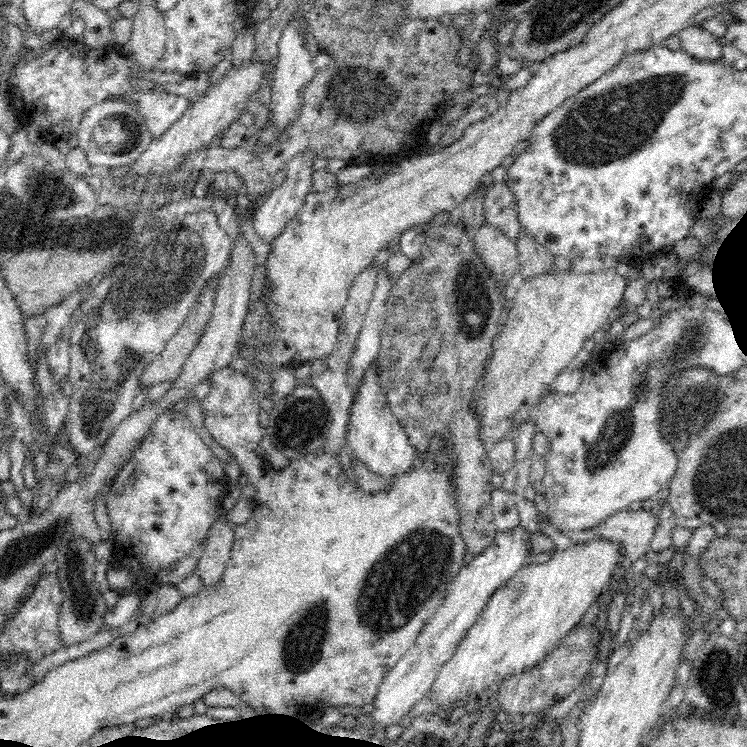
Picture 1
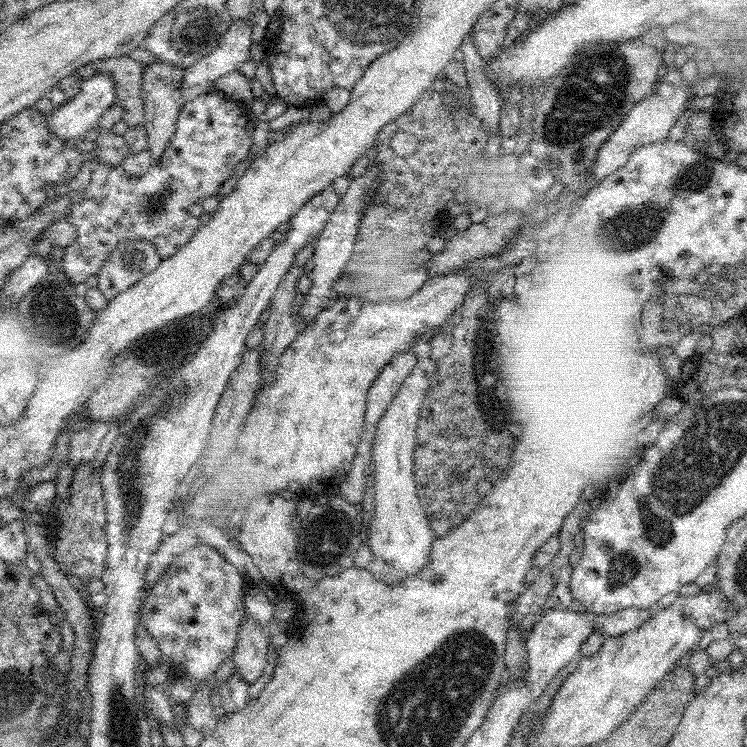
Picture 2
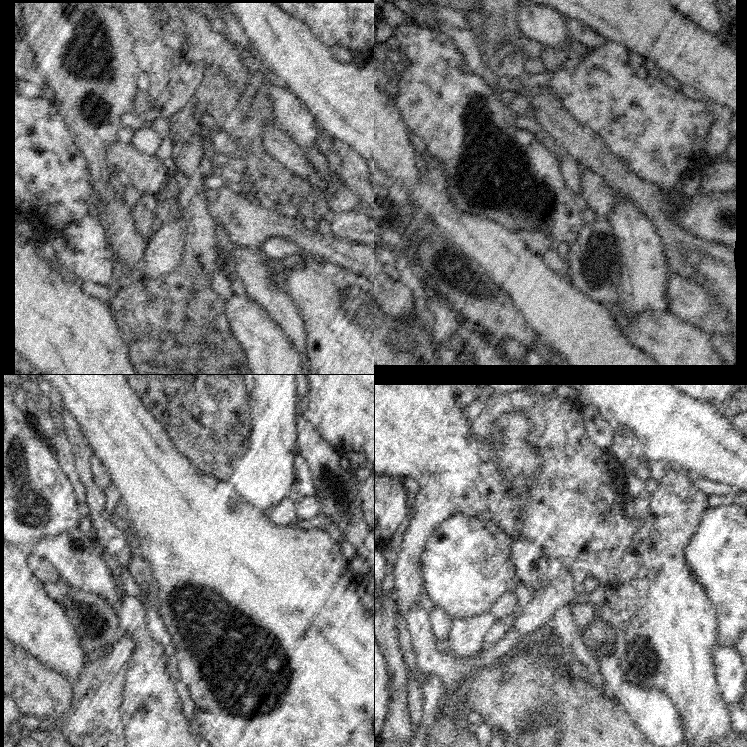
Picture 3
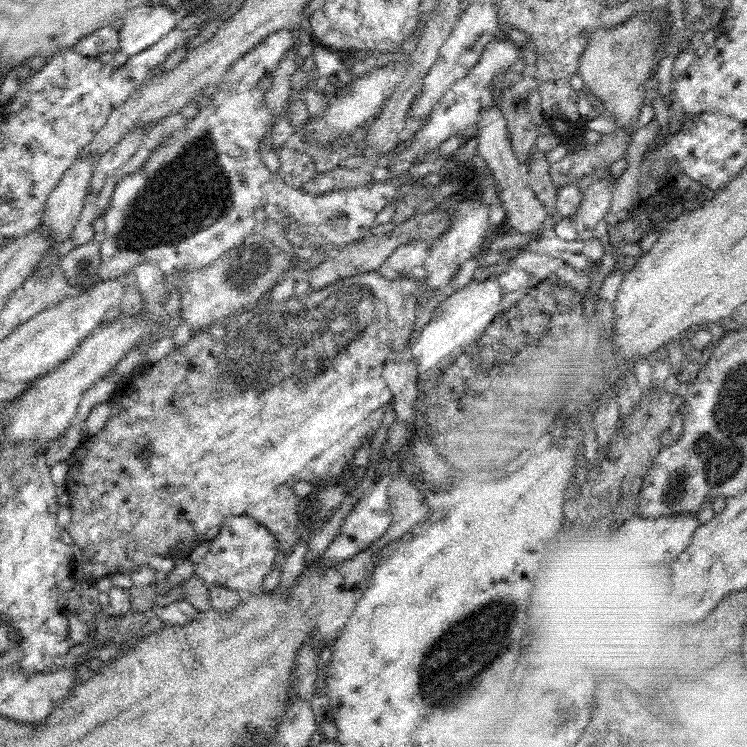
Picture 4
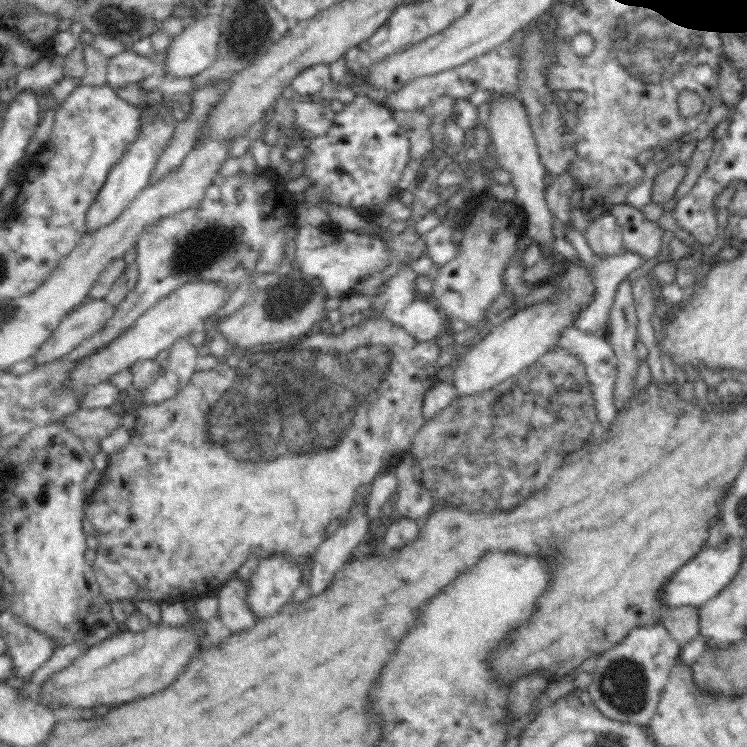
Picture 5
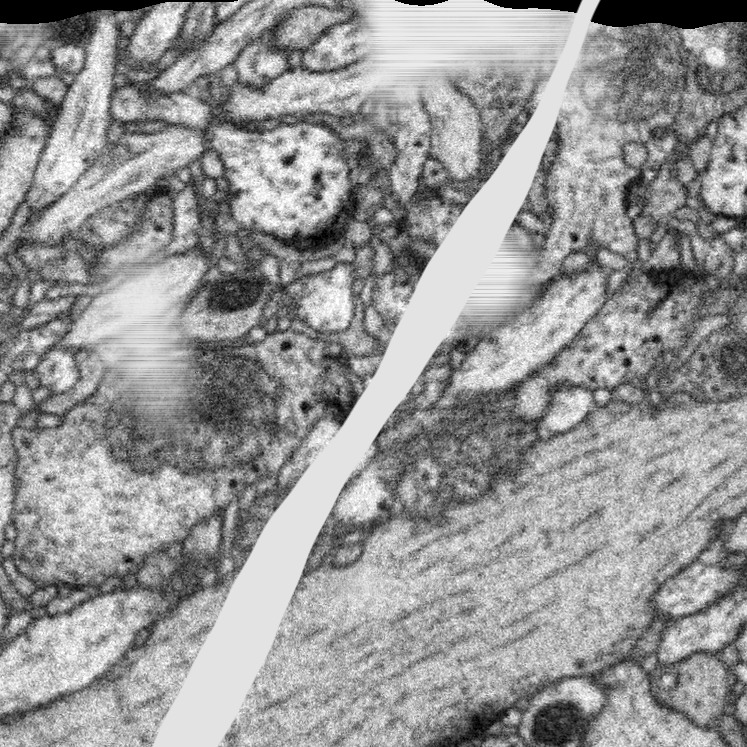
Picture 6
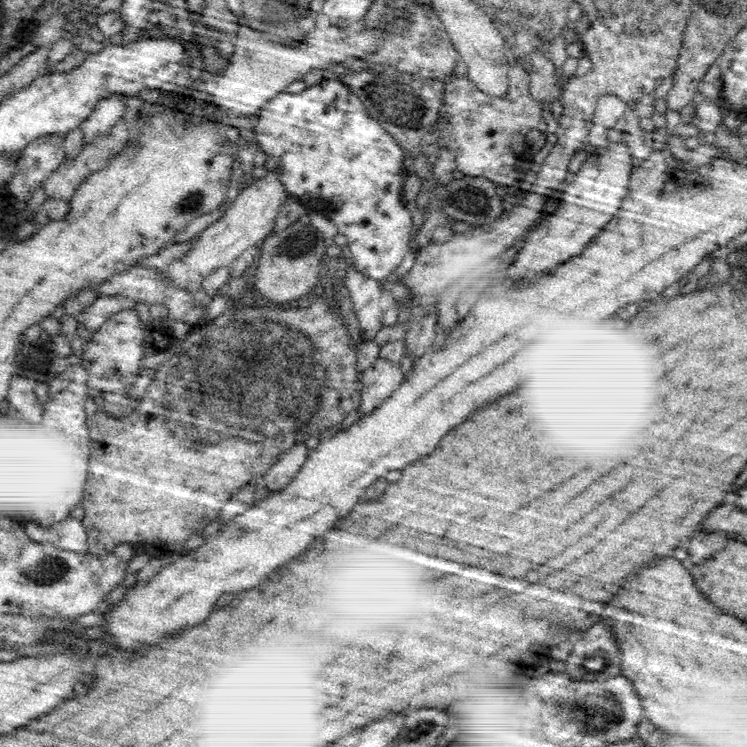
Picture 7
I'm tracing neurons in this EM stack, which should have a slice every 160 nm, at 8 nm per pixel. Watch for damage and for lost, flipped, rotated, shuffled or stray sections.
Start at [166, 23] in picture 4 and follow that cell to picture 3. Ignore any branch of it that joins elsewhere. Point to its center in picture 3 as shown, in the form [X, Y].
[539, 23]

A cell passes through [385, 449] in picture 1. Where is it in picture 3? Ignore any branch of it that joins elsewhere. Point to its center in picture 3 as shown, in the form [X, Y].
[263, 477]

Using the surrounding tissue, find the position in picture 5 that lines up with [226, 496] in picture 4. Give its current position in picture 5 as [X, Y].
[244, 537]

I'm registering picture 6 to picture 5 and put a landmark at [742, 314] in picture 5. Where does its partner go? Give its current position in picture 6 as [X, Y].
[707, 353]

